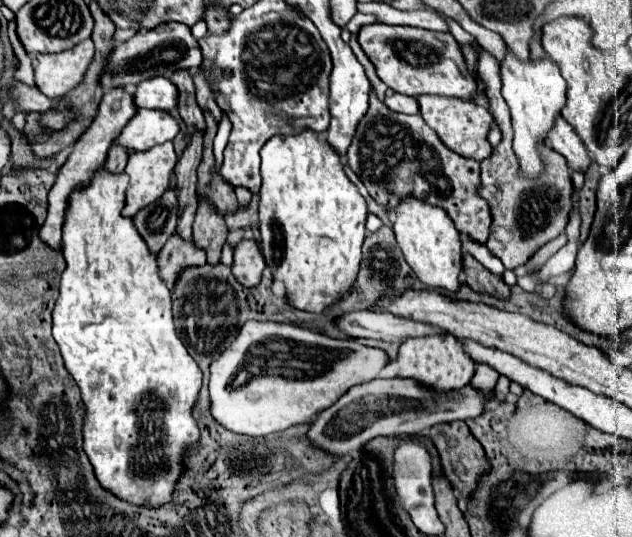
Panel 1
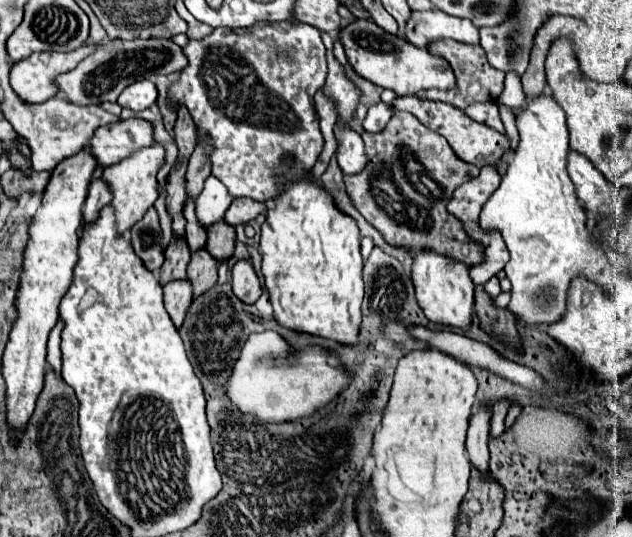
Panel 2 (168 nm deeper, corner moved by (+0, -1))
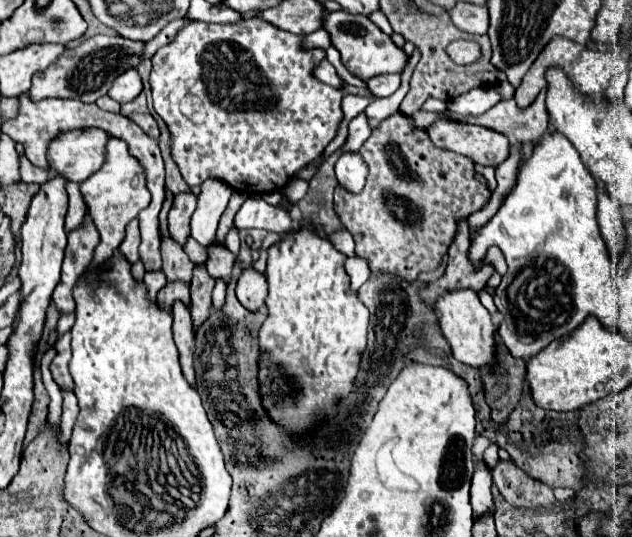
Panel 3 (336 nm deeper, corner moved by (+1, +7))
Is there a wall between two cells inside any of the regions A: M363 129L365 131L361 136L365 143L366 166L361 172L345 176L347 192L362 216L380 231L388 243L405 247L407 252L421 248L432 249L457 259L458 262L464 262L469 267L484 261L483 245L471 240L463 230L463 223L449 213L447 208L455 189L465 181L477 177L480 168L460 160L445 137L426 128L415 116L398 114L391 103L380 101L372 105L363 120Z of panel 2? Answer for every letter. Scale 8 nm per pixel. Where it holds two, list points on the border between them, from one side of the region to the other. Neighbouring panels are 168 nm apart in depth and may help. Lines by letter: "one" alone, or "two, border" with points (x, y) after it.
A: two, border (398, 114), (395, 114), (379, 130), (375, 132), (364, 131)

